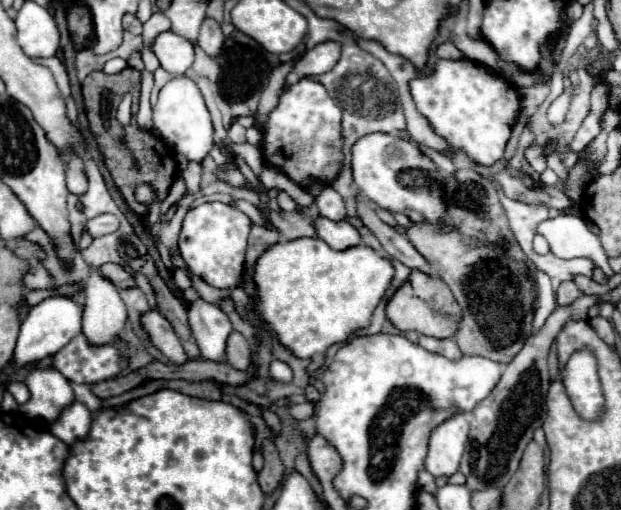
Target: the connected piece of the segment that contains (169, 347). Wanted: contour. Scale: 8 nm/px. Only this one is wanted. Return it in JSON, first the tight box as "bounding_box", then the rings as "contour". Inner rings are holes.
{"bounding_box":[140,310,188,364],"contour":[[[148,310],[140,316],[140,324],[144,332],[148,334],[150,342],[174,364],[184,364],[188,360],[184,348],[180,346],[180,340],[176,338],[176,332],[172,330],[170,322],[158,312],[158,310]]]}

